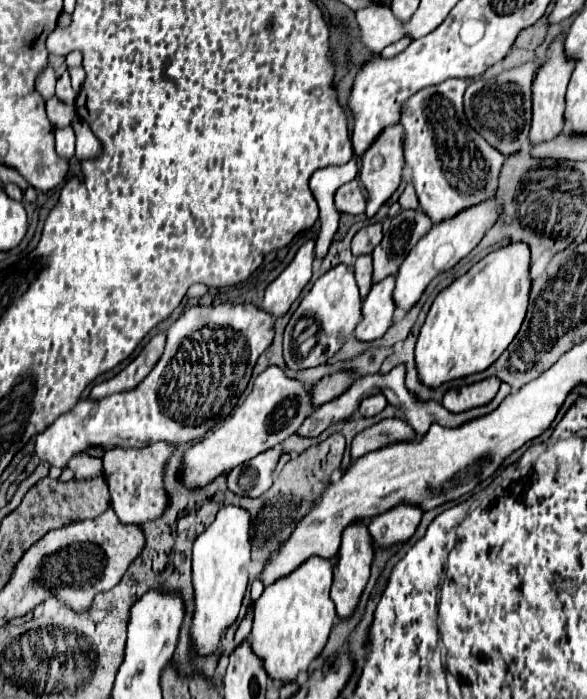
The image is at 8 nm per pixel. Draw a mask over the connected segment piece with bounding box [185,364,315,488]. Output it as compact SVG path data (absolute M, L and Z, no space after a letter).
M275 364L261 372L253 384L253 390L249 392L245 402L233 412L233 416L227 416L215 428L215 432L207 432L201 442L193 444L185 452L185 484L189 488L205 486L219 474L233 470L235 466L247 462L259 452L273 448L275 444L295 434L303 420L315 408L311 400L311 388L311 384L287 376L285 370Z

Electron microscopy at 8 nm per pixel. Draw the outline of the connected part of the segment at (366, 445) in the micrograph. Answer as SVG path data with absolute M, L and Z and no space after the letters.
M385 418L365 430L361 430L351 442L351 458L359 458L367 452L383 448L391 442L399 440L413 440L417 434L415 430L401 418Z

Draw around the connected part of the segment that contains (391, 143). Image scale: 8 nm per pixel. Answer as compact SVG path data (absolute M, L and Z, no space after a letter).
M393 124L391 128L385 128L381 132L381 136L375 138L373 144L363 152L359 180L363 182L365 190L369 192L369 200L367 200L367 208L365 208L365 214L369 218L397 190L397 186L401 182L401 170L403 170L403 148L401 148L401 140L403 140L403 128L399 124Z

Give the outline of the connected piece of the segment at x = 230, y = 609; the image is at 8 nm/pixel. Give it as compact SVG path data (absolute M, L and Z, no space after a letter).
M223 506L215 520L201 532L193 544L193 586L195 586L195 614L193 614L193 646L199 654L227 654L221 644L225 628L237 618L241 600L247 588L247 568L251 562L251 514L239 506Z

